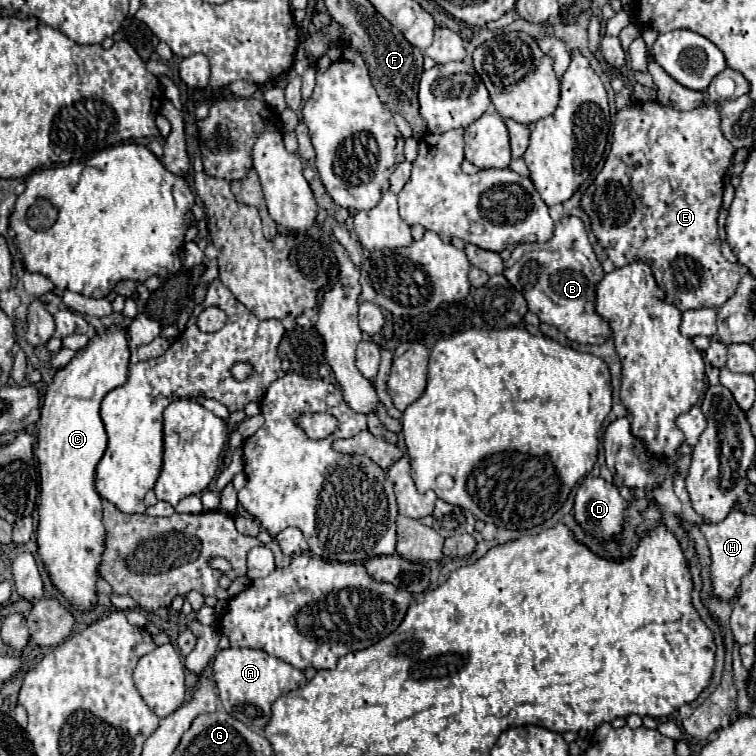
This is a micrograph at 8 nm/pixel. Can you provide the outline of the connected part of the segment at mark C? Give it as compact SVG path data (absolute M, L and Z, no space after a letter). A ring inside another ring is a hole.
M107 327L97 331L89 343L77 351L77 355L61 367L53 381L49 383L41 407L39 419L39 439L37 439L37 459L41 475L41 501L39 501L39 527L37 545L39 557L53 581L53 585L79 609L89 609L95 597L95 579L101 553L105 549L105 527L101 523L101 497L95 491L95 469L107 447L107 433L99 417L101 399L115 387L125 385L129 369L129 333L123 327Z

